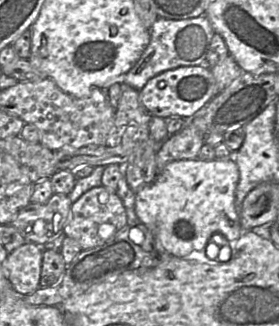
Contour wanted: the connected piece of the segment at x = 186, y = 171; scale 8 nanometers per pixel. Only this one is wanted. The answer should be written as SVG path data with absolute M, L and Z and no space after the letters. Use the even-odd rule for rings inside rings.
M229 157L216 158L216 159L210 160L210 161L203 161L203 160L199 160L199 159L193 159L193 160L179 160L179 161L170 162L163 168L163 170L161 172L158 173L156 179L151 184L149 184L146 187L142 188L141 190L139 190L135 194L135 197L136 197L135 198L135 212L136 212L136 215L138 217L138 219L140 220L140 222L142 224L144 224L150 230L150 232L153 234L153 236L155 238L155 241L156 241L156 244L158 245L158 248L162 251L166 251L171 256L185 257L185 256L189 255L191 252L205 250L206 245L208 244L208 242L210 241L210 238L214 234L223 235L229 242L231 242L231 246L234 249L234 247L236 245L236 242L239 239L239 237L241 236L241 234L243 233L243 231L250 231L250 230L243 230L243 228L241 227L239 214L238 214L238 212L235 208L235 192L236 192L236 187L237 187L237 184L238 184L238 181L239 181L238 166L237 166L236 162L234 162L233 159L231 159Z

